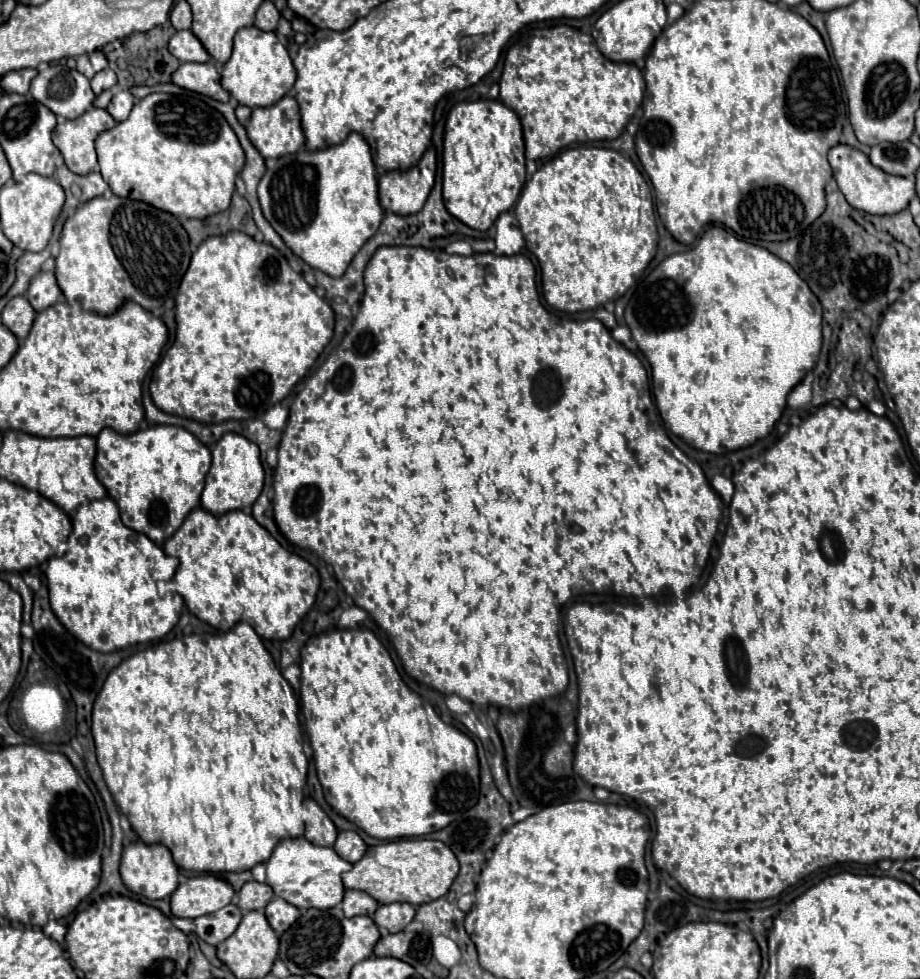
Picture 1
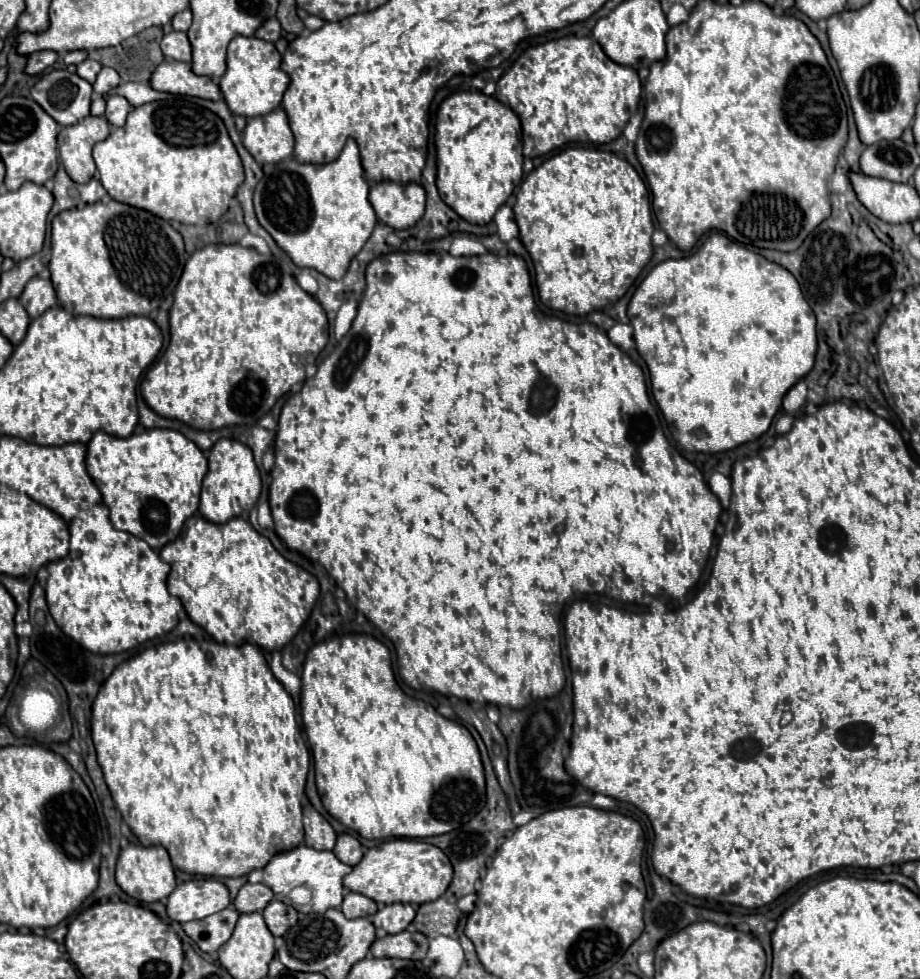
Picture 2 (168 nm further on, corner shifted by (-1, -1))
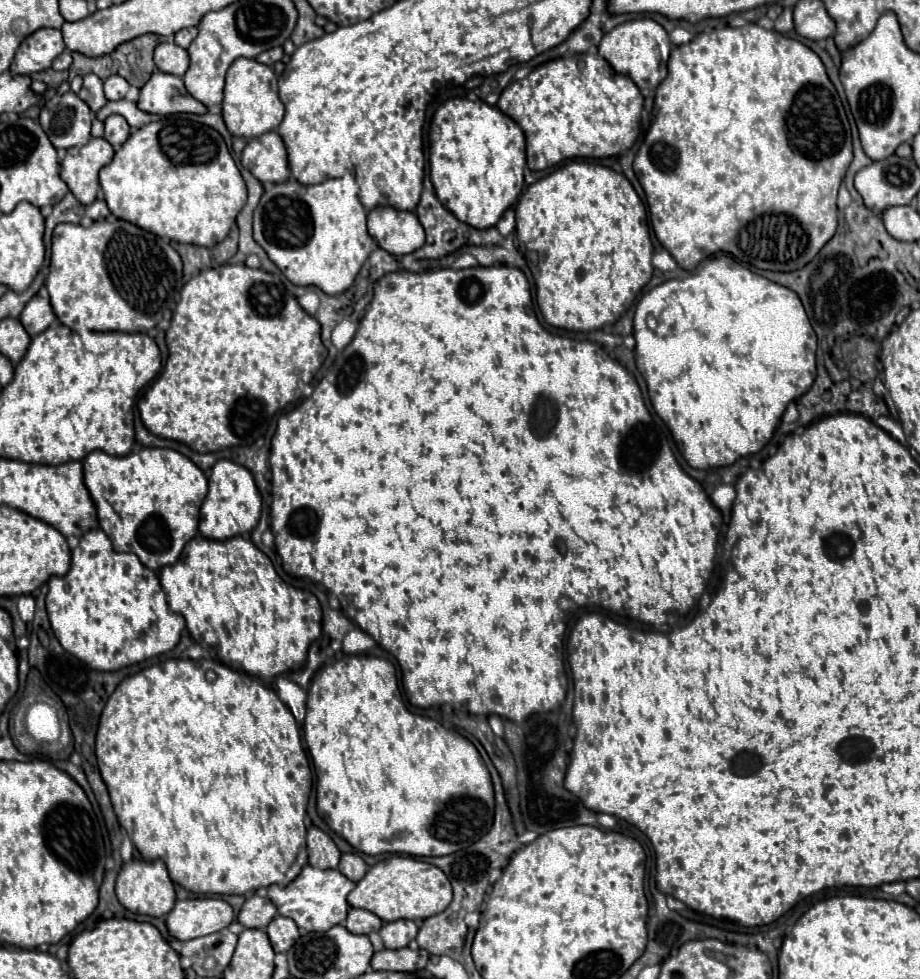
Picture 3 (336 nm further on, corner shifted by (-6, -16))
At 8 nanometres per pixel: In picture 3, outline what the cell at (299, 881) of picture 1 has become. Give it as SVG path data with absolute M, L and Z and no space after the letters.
M305 866L289 886L269 886L269 900L277 906L281 916L291 918L299 928L307 932L327 932L327 928L345 922L349 912L347 894L353 888L355 882L345 878L339 870L319 870Z

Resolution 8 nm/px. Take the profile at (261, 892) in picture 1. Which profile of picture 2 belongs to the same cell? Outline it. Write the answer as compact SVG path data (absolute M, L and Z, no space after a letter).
M246 883L238 891L238 895L234 899L234 905L236 905L238 913L254 913L254 911L264 911L264 907L272 899L274 899L274 893L266 885L262 885L262 883L258 883L258 885Z

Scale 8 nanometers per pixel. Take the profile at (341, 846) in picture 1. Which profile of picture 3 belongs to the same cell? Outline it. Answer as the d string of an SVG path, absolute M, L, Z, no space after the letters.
M343 854L337 870L339 870L343 876L347 876L349 880L359 882L359 880L365 876L365 872L367 872L367 864L365 864L363 858L357 856L357 854Z

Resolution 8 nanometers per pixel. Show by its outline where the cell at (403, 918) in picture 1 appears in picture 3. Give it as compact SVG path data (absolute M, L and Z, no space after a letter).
M413 920L387 922L379 930L385 948L405 948L417 936L417 924Z

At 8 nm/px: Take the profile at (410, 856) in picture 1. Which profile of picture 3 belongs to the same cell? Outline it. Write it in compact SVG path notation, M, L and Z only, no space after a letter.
M391 856L387 860L377 862L369 868L369 872L357 882L355 890L347 896L347 902L353 908L369 910L385 922L395 922L399 918L425 920L429 916L443 912L451 900L453 890L443 870L411 856Z

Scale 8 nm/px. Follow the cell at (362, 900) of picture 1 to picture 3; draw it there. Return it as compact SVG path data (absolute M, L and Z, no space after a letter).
M351 908L345 920L345 928L353 934L371 934L371 932L379 932L379 928L383 926L383 922L367 912L367 910L359 910L359 908Z

